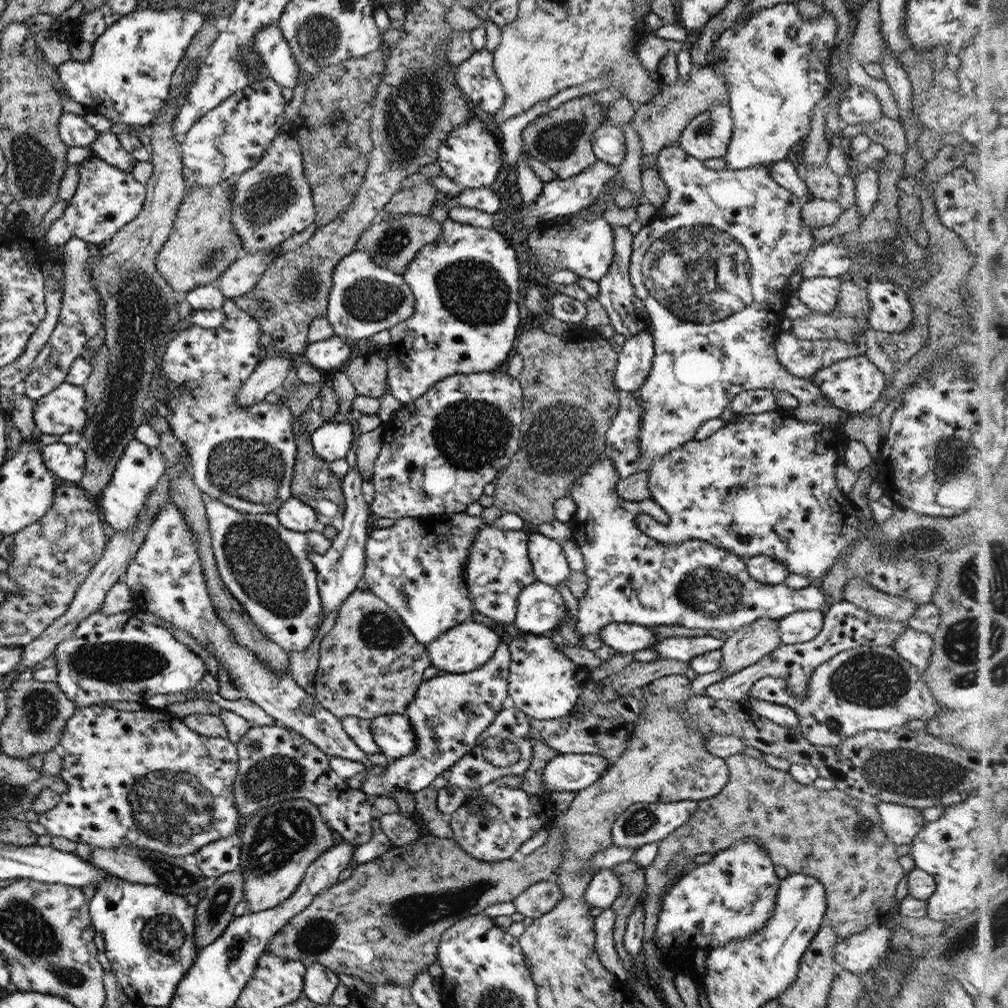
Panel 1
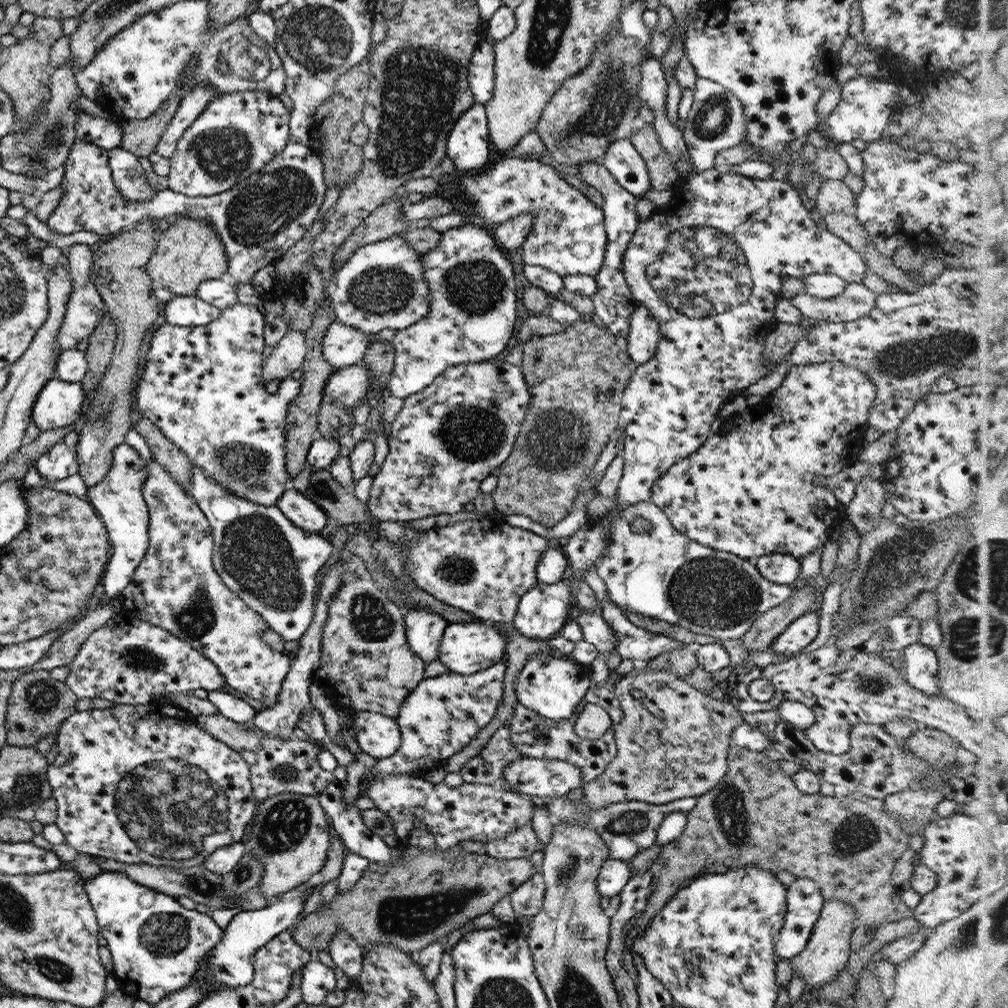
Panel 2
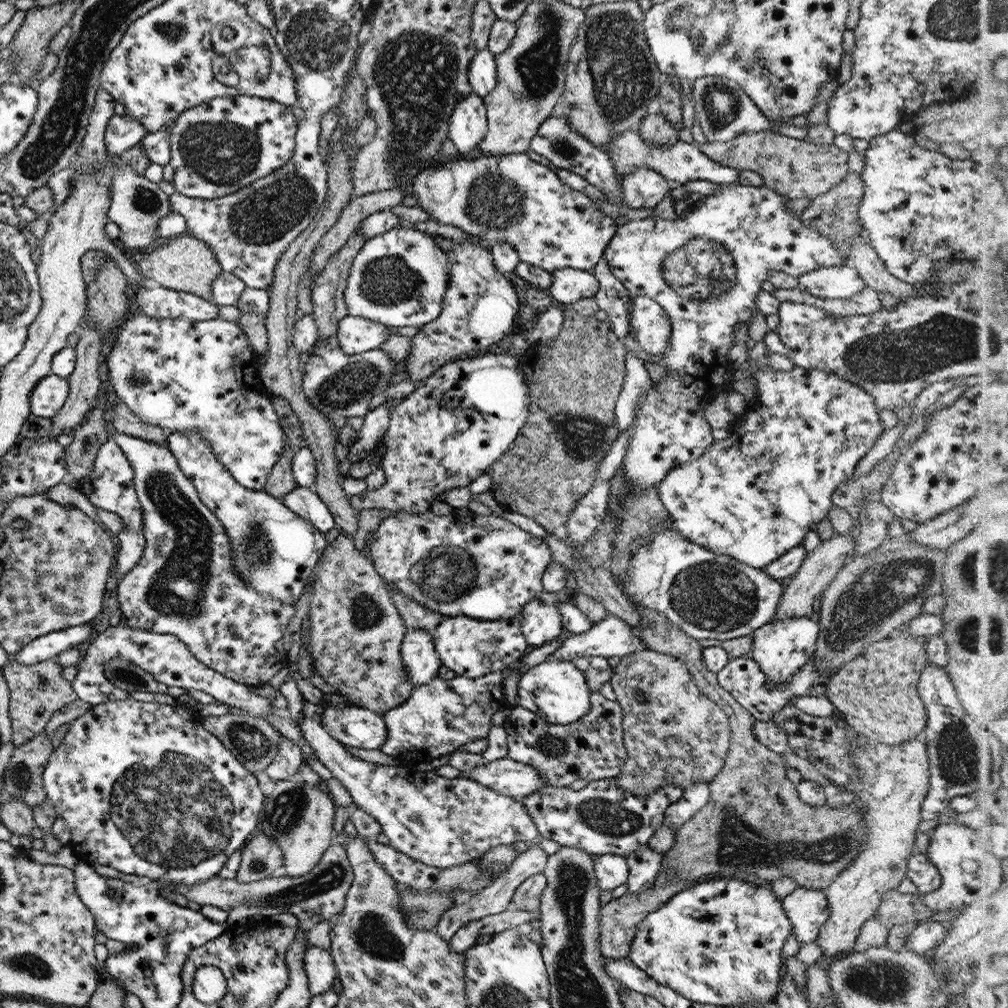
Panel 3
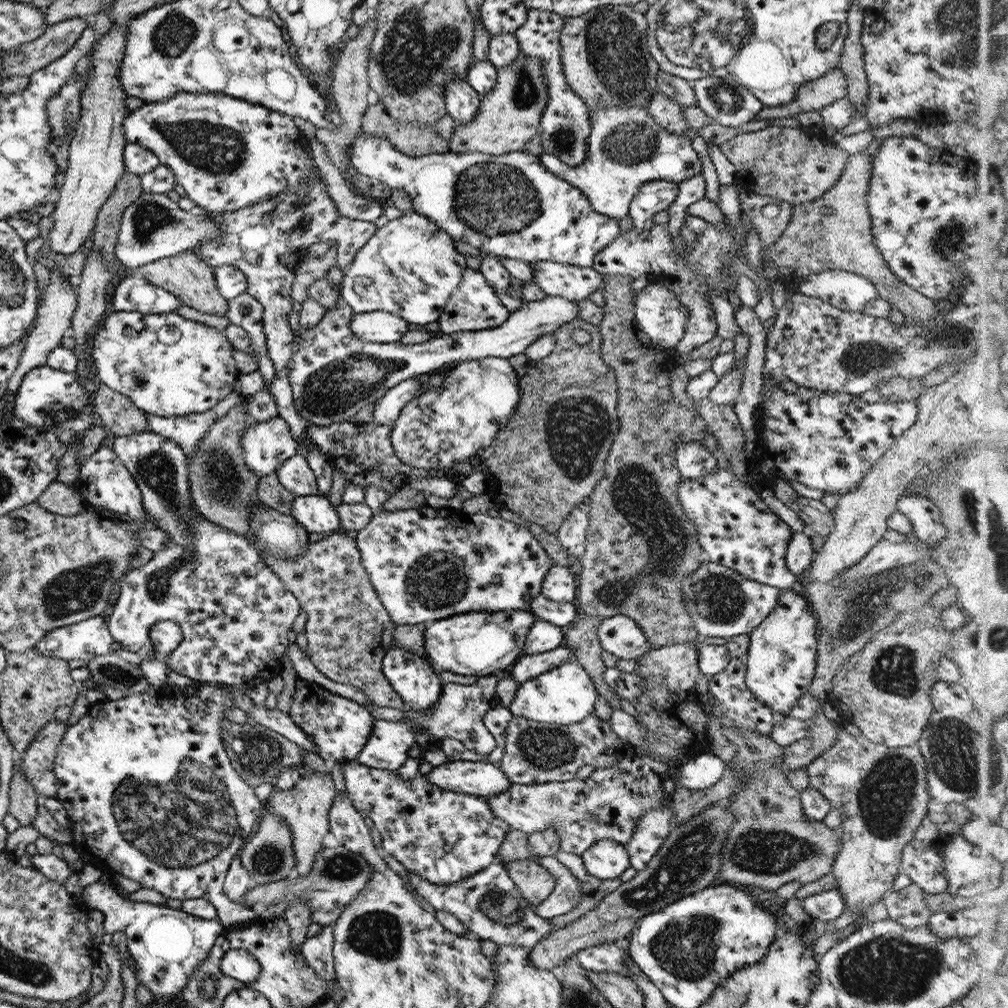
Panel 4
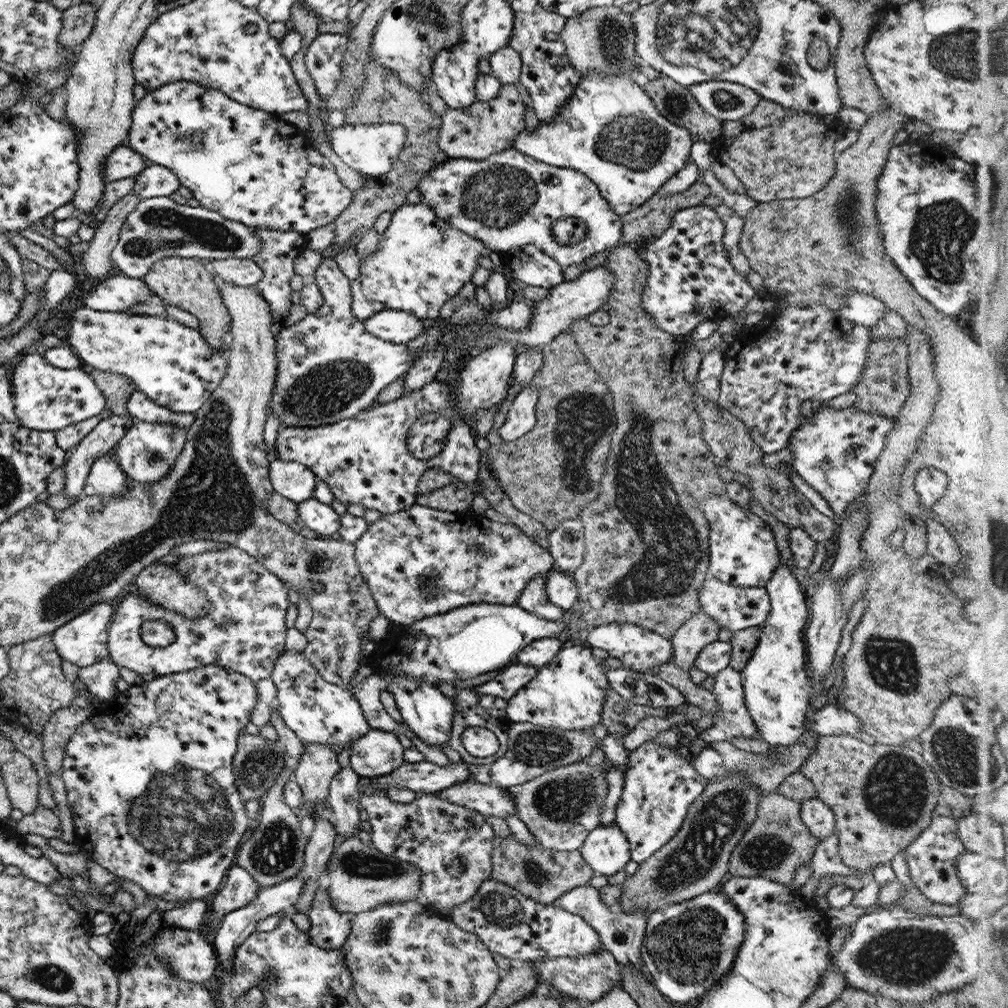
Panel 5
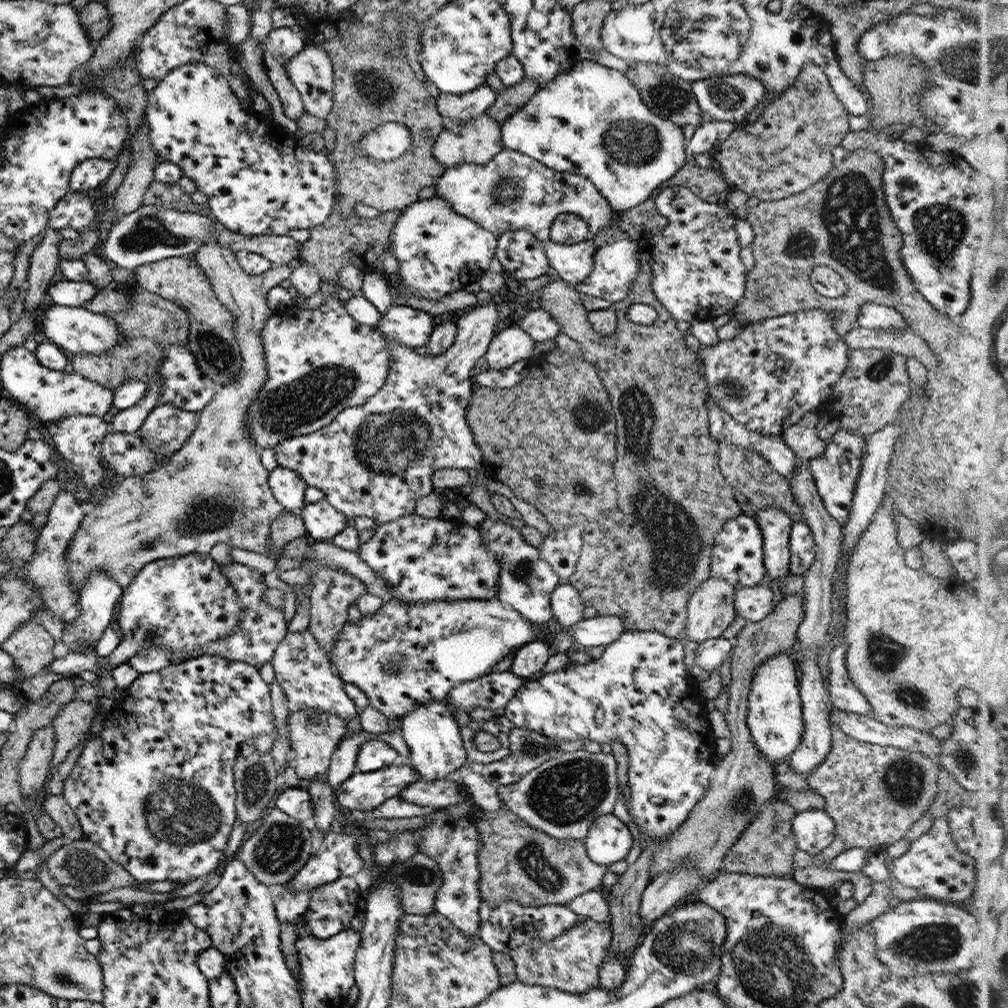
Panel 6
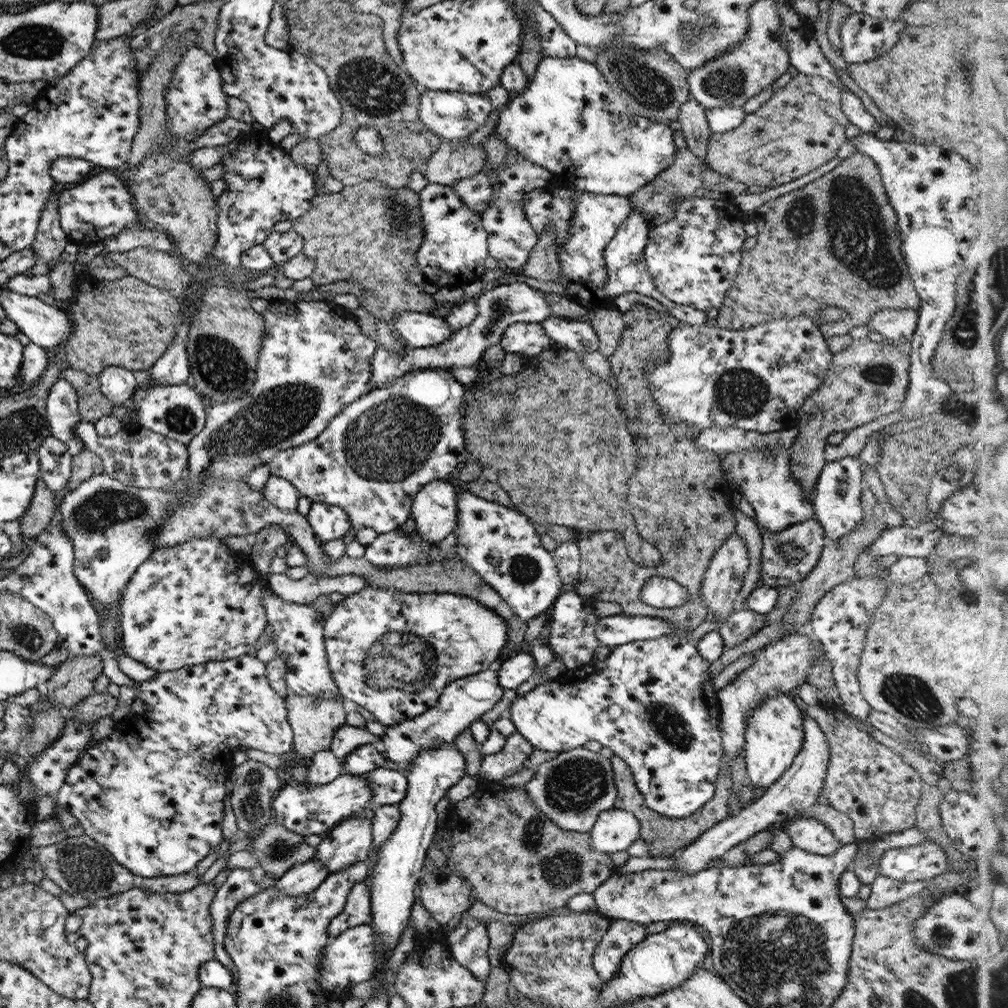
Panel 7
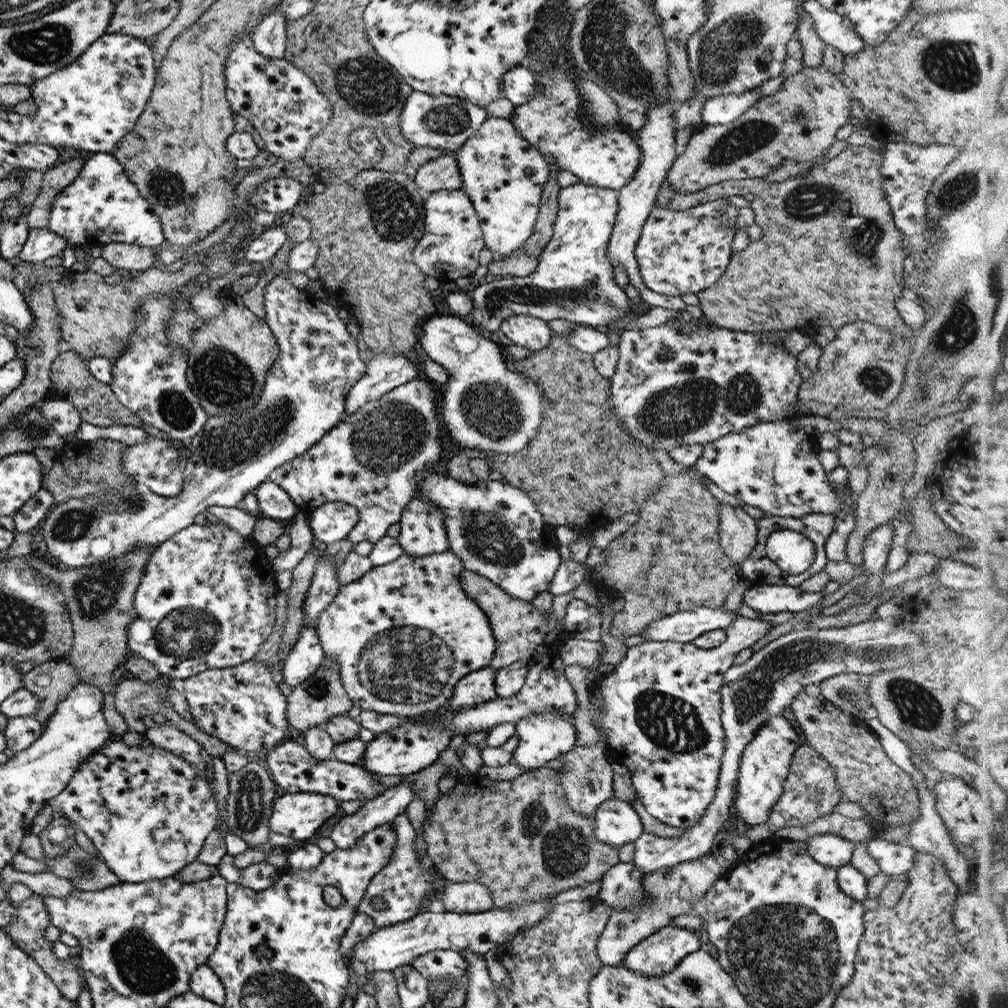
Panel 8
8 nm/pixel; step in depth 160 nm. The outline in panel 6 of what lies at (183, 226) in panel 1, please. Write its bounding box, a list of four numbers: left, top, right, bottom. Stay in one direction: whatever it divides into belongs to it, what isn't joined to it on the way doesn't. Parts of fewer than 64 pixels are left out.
[134,258,242,386]

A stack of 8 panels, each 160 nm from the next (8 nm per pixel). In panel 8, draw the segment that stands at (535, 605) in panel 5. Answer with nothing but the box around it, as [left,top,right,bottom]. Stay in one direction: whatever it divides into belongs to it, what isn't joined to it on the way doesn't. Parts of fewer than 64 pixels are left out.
[416,469,561,602]

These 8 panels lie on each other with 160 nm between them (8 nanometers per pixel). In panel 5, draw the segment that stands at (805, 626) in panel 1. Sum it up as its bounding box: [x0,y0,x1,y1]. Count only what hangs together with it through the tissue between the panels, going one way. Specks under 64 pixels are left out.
[740,562,812,746]

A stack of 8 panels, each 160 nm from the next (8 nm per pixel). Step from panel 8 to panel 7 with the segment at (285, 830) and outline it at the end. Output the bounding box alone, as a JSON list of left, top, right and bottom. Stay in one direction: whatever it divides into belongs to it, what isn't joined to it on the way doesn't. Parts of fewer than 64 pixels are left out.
[272,773,370,835]

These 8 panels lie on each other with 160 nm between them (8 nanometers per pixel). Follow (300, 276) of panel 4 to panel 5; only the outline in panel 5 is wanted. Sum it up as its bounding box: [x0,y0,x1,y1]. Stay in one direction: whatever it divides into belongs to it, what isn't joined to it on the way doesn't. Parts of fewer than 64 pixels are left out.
[323,60,448,258]

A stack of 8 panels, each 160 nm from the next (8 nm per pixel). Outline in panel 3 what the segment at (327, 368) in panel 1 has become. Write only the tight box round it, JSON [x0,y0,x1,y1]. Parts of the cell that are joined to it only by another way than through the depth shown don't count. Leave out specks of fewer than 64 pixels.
[335,314,392,355]

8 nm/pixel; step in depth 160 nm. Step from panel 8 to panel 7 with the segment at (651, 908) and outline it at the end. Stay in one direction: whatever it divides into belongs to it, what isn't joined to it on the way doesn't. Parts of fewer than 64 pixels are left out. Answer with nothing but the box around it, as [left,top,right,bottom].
[592,919,647,984]

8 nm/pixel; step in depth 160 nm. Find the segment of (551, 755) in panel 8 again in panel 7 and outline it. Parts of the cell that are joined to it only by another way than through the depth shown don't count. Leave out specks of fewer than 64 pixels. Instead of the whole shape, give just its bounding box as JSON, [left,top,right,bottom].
[506,608,767,819]

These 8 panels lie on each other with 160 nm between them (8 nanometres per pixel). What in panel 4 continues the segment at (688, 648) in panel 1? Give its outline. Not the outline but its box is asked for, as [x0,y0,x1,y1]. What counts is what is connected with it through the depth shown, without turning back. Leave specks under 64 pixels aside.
[508,646,576,685]

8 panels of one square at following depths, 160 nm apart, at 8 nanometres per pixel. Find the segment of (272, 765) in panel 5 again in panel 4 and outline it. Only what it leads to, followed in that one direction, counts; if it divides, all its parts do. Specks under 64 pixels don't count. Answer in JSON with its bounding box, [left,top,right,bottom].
[221,719,303,788]

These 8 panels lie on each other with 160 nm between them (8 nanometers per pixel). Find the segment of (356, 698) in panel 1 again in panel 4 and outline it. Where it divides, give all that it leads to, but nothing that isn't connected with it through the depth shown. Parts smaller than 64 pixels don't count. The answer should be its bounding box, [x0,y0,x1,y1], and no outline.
[261,531,404,710]

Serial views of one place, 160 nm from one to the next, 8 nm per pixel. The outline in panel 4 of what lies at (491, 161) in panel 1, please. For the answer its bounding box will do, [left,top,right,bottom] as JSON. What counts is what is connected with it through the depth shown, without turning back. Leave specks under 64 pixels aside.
[443,78,481,125]

